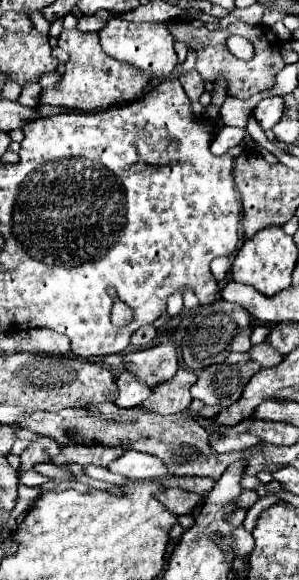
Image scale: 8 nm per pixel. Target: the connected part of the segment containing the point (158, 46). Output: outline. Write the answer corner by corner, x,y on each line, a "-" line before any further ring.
111,17
107,25
99,31
99,39
107,55
125,63
133,63
143,71
149,71
153,77
169,75
177,65
177,53
173,49
175,39
167,23
131,23
119,17

